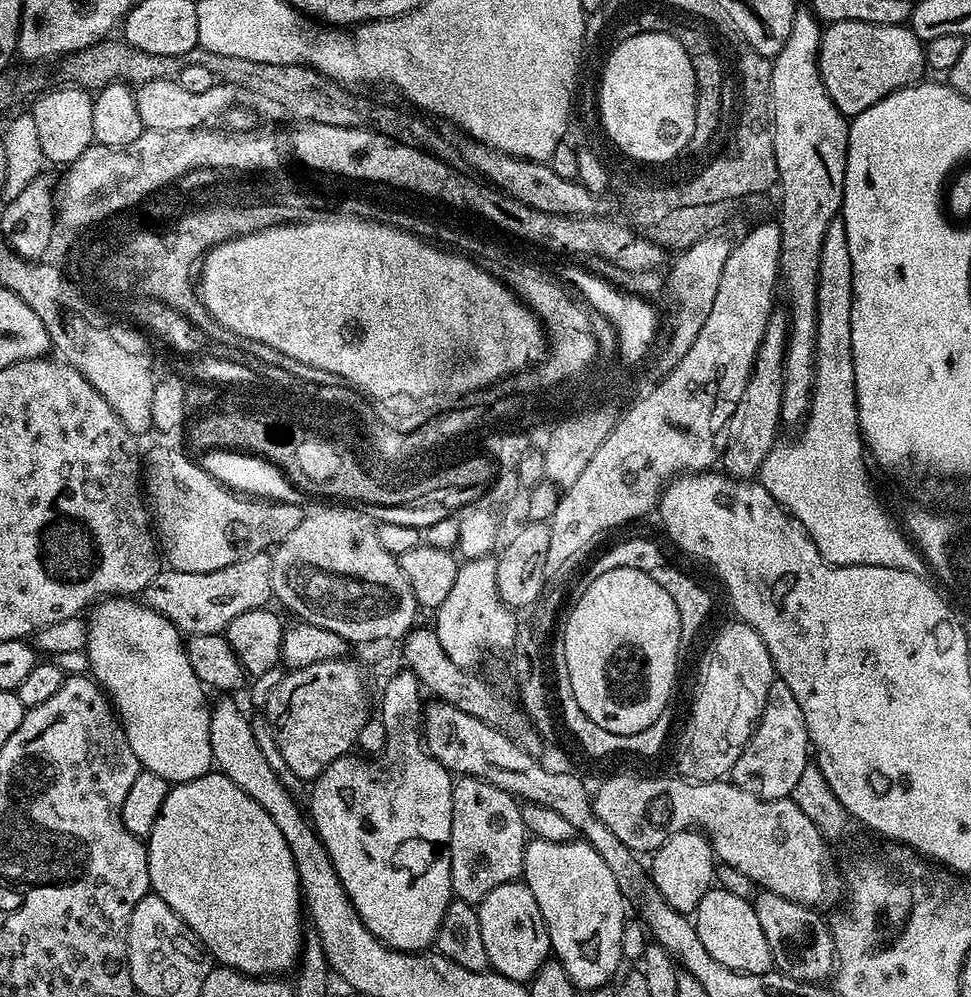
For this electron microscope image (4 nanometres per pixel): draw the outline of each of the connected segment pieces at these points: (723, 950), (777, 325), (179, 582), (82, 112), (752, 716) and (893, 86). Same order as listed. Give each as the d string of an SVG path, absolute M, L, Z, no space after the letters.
M713 886L704 895L702 902L698 902L694 923L698 938L702 938L702 946L706 946L706 954L710 954L710 958L718 958L722 966L750 974L773 971L772 948L766 942L766 934L762 934L762 925L758 922L758 914L751 899L738 897L730 894L729 890Z
M773 311L766 322L766 334L756 351L752 373L748 375L746 390L742 390L742 402L732 419L728 444L722 457L723 471L733 478L752 478L757 475L762 462L776 446L776 431L782 428L782 390L784 389L784 355L788 352L788 317L783 311Z
M267 551L254 553L232 565L211 570L210 573L183 573L182 570L171 567L157 571L156 576L144 587L142 593L143 603L158 614L162 614L172 625L179 628L181 633L188 636L223 633L239 614L265 607L272 597L272 556Z
M56 86L46 90L30 109L34 118L34 126L38 130L38 142L42 146L42 154L49 165L61 164L67 166L86 151L94 142L94 106L92 105L93 93L91 91L77 88L75 86Z
M743 622L728 624L712 640L700 660L700 685L692 704L688 729L678 740L678 772L693 782L719 780L732 771L734 762L760 722L766 694L774 679L772 659L762 638Z
M838 22L823 29L818 57L820 77L838 110L846 118L862 114L899 88L909 88L926 72L924 44L911 27L878 26L870 22Z

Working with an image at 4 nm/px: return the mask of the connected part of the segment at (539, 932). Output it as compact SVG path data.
M513 882L496 886L480 901L476 912L491 971L511 980L531 981L536 971L549 959L552 943L542 910L538 910L538 902L534 902L534 894L530 894L527 884Z

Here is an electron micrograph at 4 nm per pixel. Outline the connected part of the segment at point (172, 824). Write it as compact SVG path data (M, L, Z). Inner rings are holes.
M219 770L208 772L202 778L194 778L185 784L174 784L169 787L166 798L160 807L160 815L157 816L152 832L146 838L148 849L148 869L150 870L151 891L182 918L184 925L196 935L196 939L204 946L204 951L212 957L217 965L233 968L236 972L243 972L246 976L257 978L276 978L281 974L291 973L297 967L300 959L302 927L300 928L300 916L302 920L302 897L300 895L300 879L298 870L294 866L294 858L290 854L290 846L286 846L286 838L282 838L282 830L270 822L270 814L254 802L230 778L226 778Z

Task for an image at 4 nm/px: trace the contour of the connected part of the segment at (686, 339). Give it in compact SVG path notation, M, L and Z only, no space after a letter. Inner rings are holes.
M713 234L694 242L694 246L683 249L680 256L671 261L666 273L666 288L676 299L676 309L672 312L672 329L668 332L668 345L664 348L660 360L665 369L673 368L682 362L686 350L694 346L694 338L698 338L698 330L706 323L706 317L714 306L714 298L718 294L718 282L722 279L722 266L728 257L730 240L721 234Z

